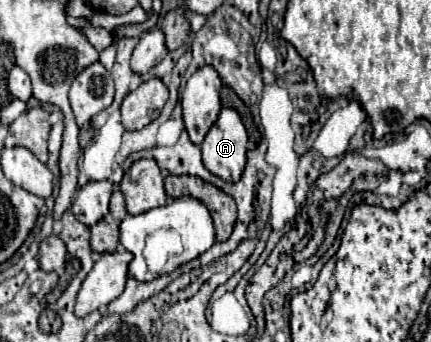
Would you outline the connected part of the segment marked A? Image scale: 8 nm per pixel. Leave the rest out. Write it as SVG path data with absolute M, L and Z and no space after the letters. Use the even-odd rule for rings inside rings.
M222 108L216 124L202 142L202 160L206 170L224 182L238 182L246 166L246 128L232 108Z

